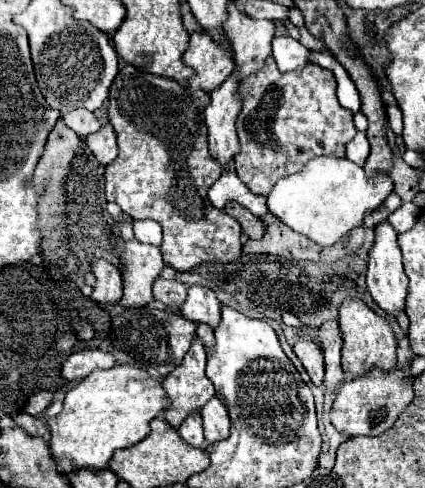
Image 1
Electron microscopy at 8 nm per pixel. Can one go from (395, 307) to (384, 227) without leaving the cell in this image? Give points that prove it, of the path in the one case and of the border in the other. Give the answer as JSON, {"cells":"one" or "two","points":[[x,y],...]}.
{"cells":"one","points":[[397,304],[383,287]]}

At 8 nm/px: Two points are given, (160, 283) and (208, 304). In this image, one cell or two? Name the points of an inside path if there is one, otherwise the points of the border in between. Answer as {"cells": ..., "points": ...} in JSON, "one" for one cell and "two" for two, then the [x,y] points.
{"cells":"two","points":[[181,315],[182,303],[185,303],[185,300],[188,296],[188,287]]}

